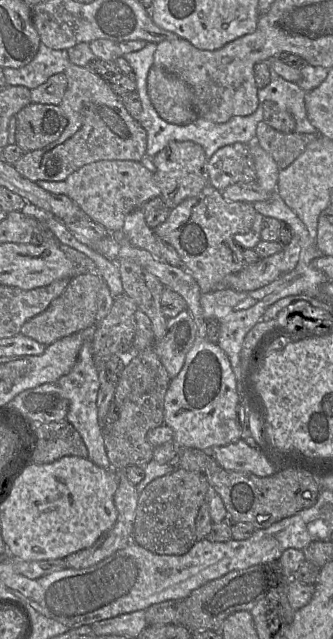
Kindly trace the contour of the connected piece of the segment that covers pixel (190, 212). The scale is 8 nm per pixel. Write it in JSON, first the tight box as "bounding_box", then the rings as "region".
{"bounding_box":[154,185,256,294],"region":[[[207,185],[197,196],[171,209],[168,218],[154,232],[175,248],[182,267],[192,274],[204,294],[215,290],[226,275],[237,273],[245,266],[242,248],[234,241],[234,235],[247,233],[256,213],[253,203],[228,201],[221,191]]]}

